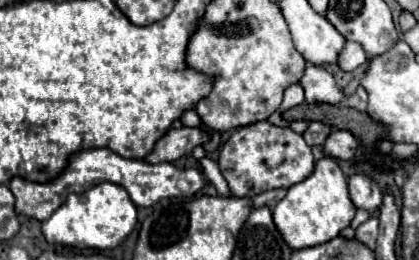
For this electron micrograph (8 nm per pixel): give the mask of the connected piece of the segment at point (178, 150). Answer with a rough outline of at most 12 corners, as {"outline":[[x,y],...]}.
{"outline":[[201,127],[169,129],[145,157],[177,161],[211,139]]}

